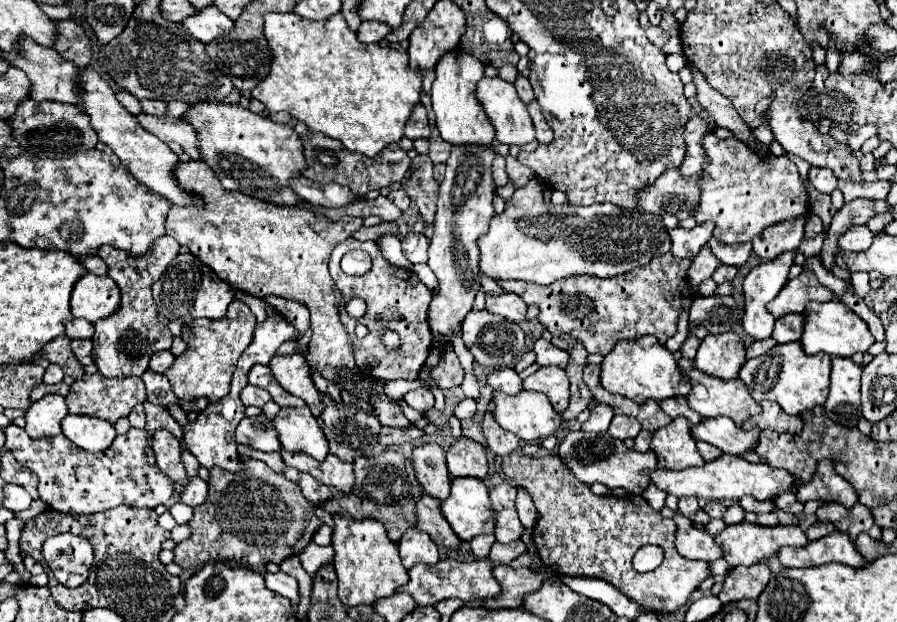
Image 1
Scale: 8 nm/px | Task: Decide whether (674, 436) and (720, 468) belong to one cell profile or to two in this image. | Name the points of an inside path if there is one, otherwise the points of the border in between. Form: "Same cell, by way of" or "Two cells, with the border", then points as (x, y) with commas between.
Two cells, with the border (657, 467), (678, 471), (685, 470), (686, 468), (692, 466), (703, 466), (705, 462)

